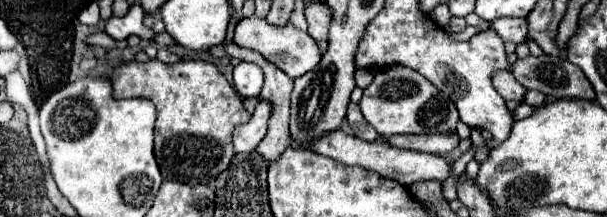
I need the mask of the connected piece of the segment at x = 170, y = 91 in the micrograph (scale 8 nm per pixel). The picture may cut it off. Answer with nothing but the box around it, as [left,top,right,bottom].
[114,59,250,185]

